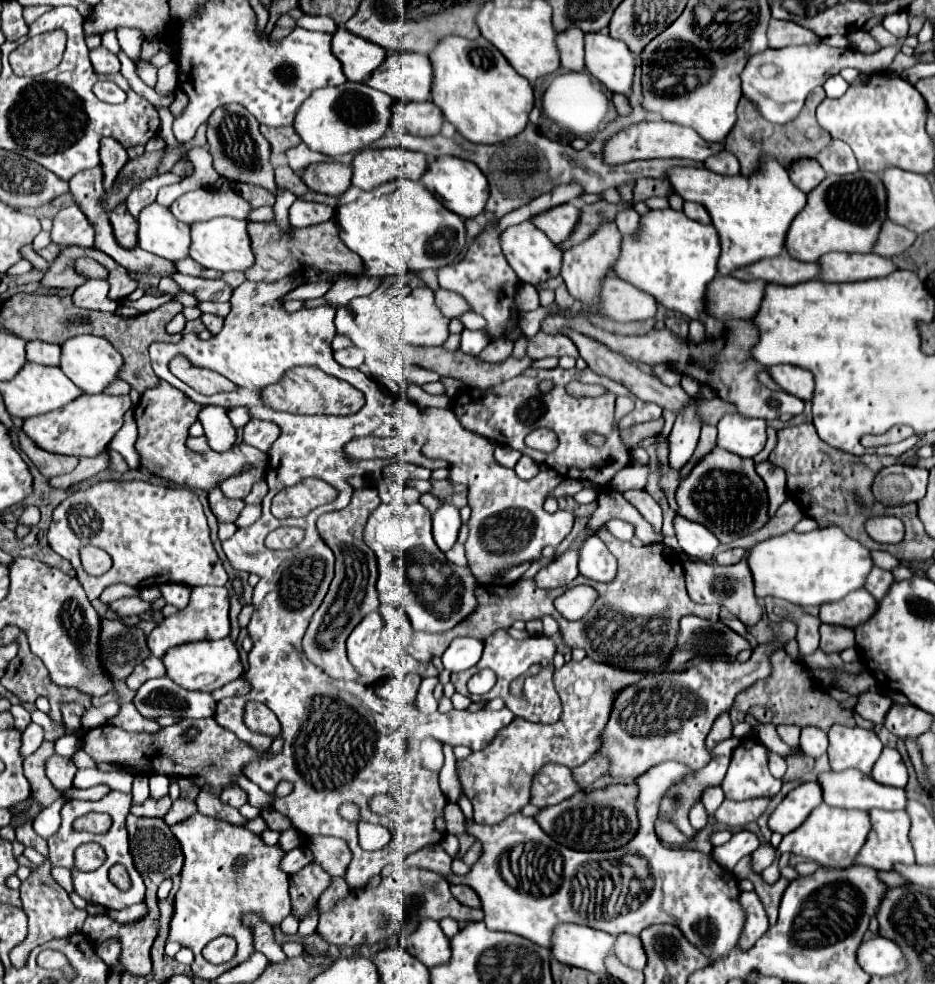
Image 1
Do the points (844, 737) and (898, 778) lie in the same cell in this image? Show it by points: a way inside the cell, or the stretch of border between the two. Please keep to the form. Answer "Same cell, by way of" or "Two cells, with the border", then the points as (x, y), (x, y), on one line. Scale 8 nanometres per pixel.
Two cells, with the border (871, 776), (873, 767), (875, 766), (875, 763), (879, 760), (879, 757), (881, 756), (881, 753), (883, 752), (884, 746), (886, 744)

